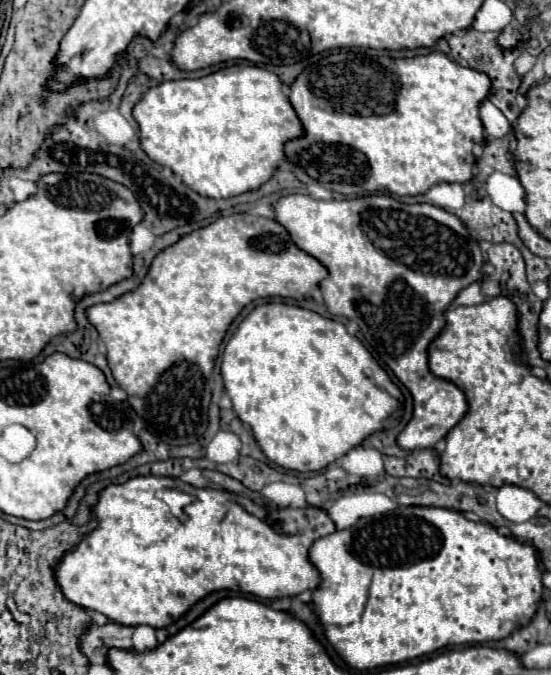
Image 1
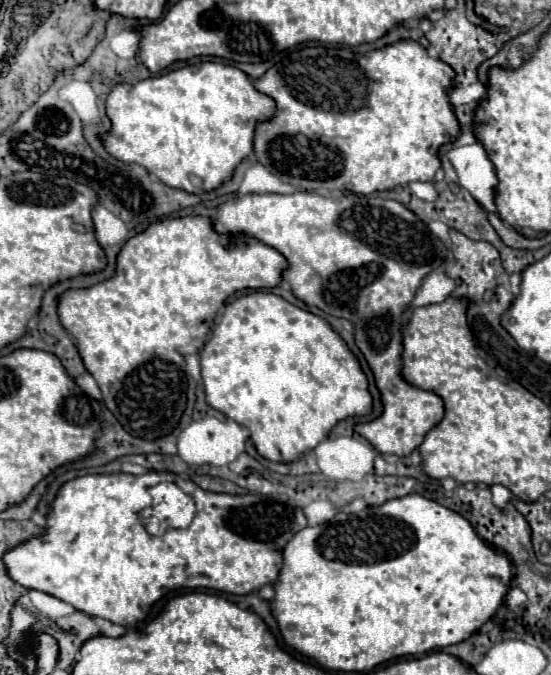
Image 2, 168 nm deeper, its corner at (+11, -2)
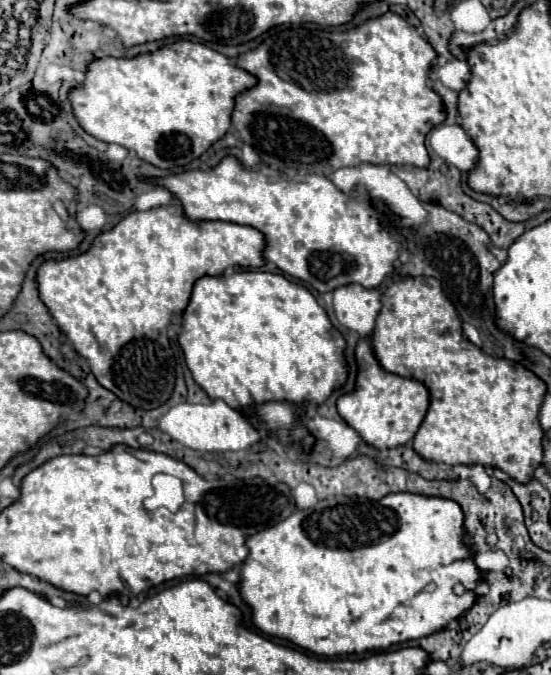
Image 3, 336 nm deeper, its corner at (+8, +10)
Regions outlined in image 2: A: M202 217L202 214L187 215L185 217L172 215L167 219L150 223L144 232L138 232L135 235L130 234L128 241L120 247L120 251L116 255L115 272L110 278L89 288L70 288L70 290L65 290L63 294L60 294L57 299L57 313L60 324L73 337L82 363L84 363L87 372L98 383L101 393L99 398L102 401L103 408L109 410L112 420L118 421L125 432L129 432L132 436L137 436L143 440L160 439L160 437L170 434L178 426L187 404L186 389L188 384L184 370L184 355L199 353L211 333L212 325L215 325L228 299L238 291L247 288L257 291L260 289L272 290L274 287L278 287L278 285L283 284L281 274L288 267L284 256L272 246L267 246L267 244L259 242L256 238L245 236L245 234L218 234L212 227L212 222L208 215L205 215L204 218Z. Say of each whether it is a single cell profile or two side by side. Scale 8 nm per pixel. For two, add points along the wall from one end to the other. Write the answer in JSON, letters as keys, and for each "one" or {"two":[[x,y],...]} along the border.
{"A":"one"}

